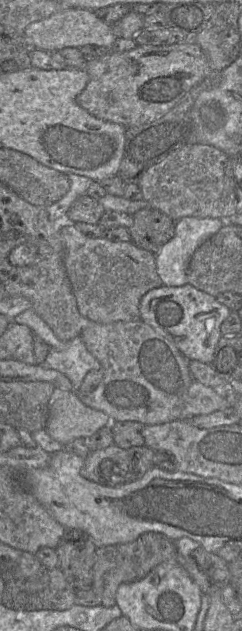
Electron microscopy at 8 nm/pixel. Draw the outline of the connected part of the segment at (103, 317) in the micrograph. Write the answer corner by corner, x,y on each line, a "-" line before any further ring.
69,222
60,225
60,234
64,242
64,265
80,314
101,324
140,320
142,297
164,285
157,273
155,254
132,241
89,237

